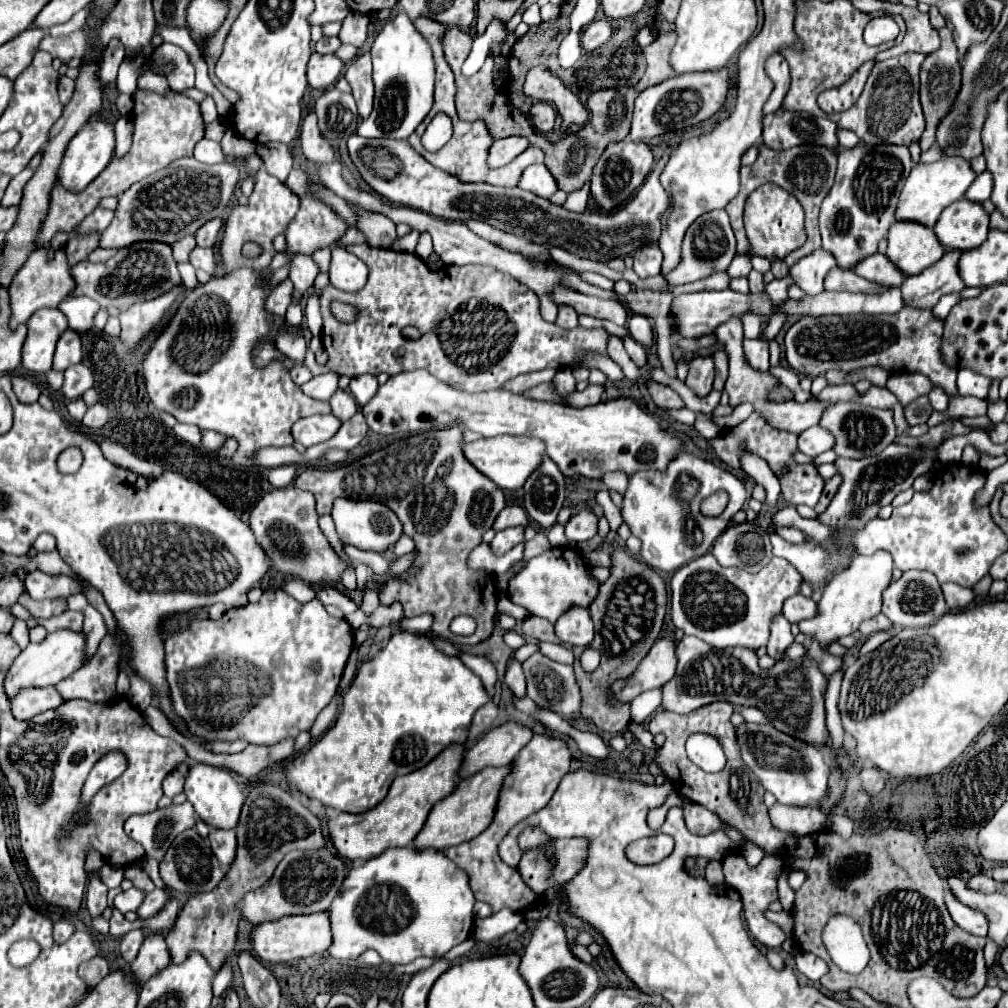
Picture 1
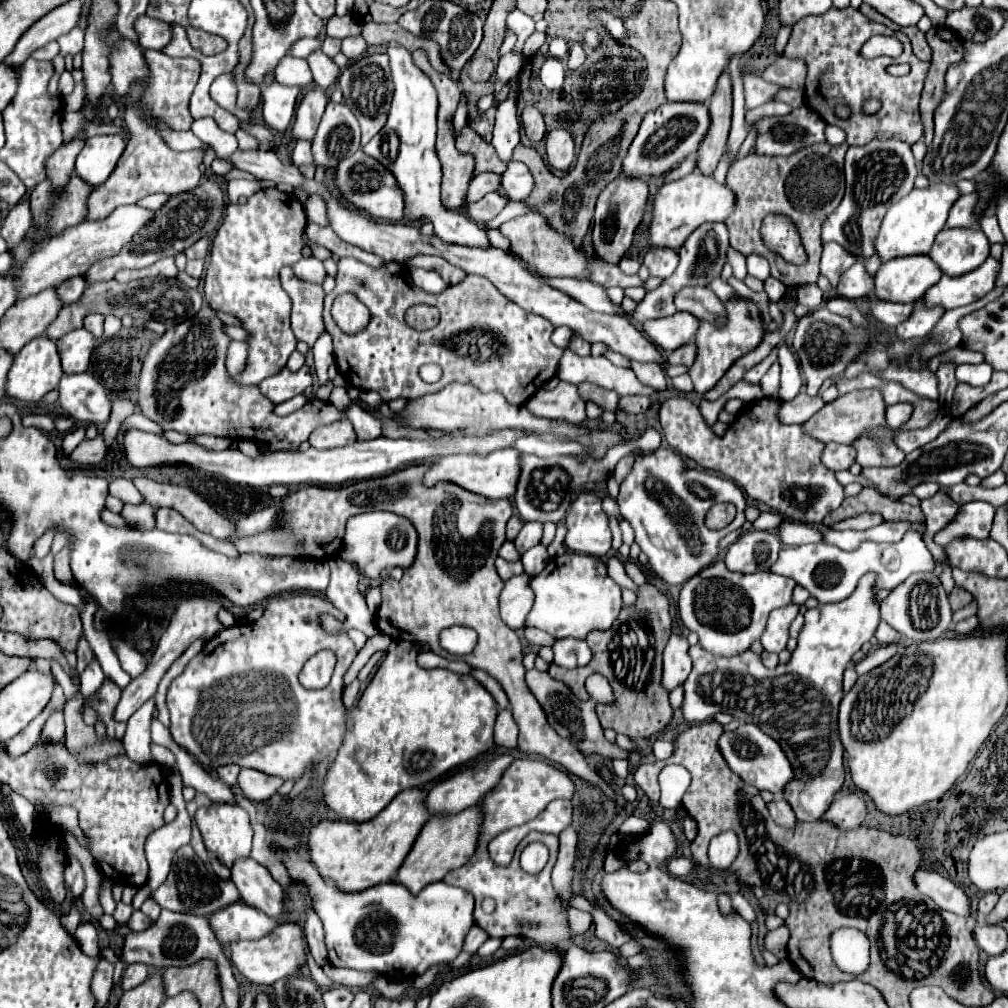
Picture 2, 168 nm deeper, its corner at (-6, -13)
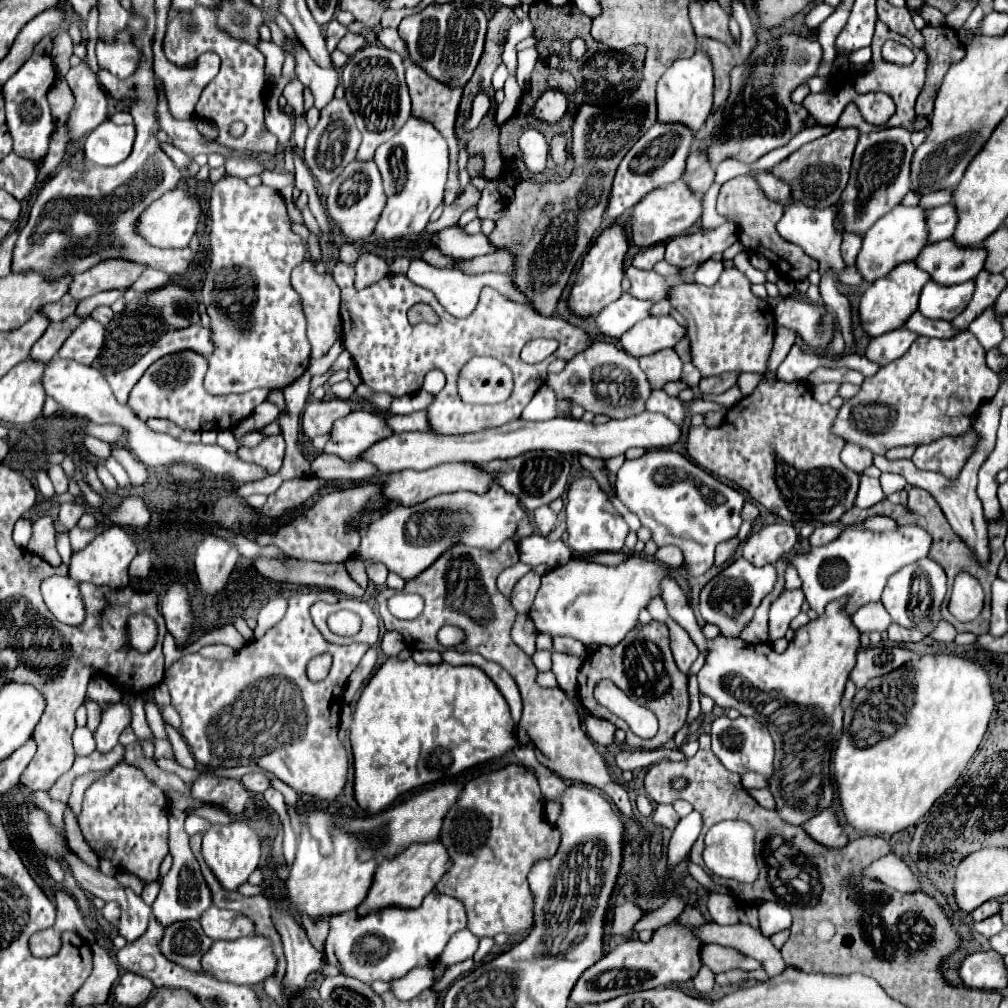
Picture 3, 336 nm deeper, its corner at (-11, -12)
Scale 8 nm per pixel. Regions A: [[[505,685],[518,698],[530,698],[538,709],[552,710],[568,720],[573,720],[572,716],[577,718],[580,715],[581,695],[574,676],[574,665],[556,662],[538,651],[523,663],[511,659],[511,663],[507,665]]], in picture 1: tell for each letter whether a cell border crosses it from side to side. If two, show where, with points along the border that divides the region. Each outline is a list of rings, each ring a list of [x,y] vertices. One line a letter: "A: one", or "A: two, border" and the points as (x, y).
A: two, border (522, 663), (521, 669), (525, 678), (526, 695)

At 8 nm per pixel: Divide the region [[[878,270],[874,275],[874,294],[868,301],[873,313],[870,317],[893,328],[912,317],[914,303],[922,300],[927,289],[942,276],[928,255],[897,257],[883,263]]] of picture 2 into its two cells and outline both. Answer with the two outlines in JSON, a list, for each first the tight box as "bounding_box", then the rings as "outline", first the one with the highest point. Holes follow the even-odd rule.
[{"bounding_box":[872,255,942,304],"outline":[[[928,255],[897,257],[883,263],[878,270],[872,297],[904,304],[922,300],[927,289],[942,276]]]},{"bounding_box":[868,297,914,327],"outline":[[[871,297],[868,304],[871,303],[871,318],[884,323],[888,327],[896,327],[907,321],[907,318],[912,317],[914,304],[912,303],[894,303],[889,301],[878,301]]]}]

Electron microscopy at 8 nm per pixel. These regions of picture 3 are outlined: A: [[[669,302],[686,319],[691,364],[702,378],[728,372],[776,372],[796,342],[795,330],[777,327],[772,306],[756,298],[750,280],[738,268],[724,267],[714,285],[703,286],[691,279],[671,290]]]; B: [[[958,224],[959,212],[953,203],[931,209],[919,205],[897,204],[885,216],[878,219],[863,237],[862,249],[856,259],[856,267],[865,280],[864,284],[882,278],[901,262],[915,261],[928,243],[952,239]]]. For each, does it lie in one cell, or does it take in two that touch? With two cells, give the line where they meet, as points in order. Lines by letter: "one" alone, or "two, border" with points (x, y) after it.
A: two, border (777, 327), (774, 331), (772, 347), (766, 361), (767, 370)
B: two, border (928, 208), (926, 221), (928, 224), (927, 240), (929, 242)

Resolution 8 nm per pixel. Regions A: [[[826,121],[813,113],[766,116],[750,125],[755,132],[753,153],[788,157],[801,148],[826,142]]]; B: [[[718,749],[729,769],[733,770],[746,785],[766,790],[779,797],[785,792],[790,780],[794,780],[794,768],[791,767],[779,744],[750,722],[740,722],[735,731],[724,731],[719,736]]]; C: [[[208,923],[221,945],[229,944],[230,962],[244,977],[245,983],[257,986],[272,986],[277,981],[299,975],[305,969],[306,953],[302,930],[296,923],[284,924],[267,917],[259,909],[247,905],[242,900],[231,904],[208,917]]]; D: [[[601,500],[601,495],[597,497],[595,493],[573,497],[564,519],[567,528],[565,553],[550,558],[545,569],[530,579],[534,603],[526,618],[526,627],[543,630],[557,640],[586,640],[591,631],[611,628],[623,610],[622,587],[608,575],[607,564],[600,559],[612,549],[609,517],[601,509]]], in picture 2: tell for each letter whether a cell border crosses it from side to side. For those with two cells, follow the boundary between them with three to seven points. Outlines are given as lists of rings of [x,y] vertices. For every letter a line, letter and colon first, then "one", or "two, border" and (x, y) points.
A: one
B: one
C: two, border (279, 922), (276, 927), (258, 938), (241, 939), (227, 943)
D: two, border (565, 550), (569, 549), (599, 558)

